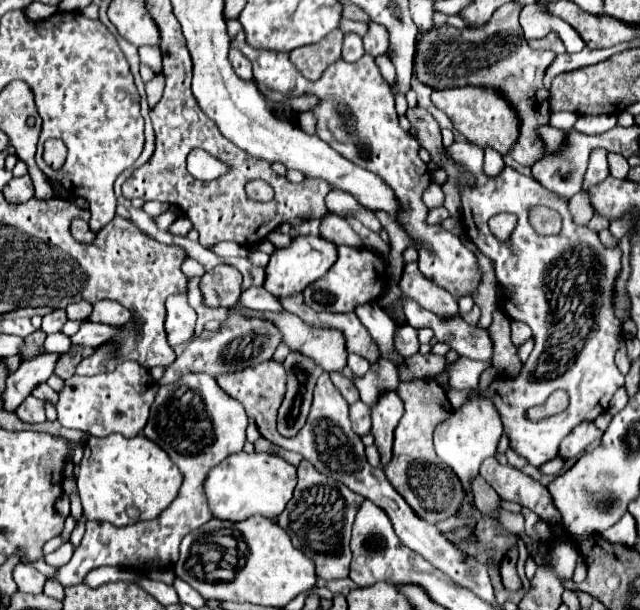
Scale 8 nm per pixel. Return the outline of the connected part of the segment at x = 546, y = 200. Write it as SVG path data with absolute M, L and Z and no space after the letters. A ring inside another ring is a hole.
M454 143L444 151L444 155L448 159L452 159L452 163L456 163L464 173L466 173L466 165L468 165L468 171L474 175L476 185L462 189L462 193L460 193L462 223L466 225L466 233L472 239L472 243L480 249L480 253L494 261L496 281L504 289L504 299L506 299L504 307L506 307L508 319L522 321L522 323L538 323L538 331L534 329L534 333L532 333L534 351L532 351L530 359L524 363L522 373L512 381L494 381L490 385L490 389L484 391L484 395L488 395L494 401L494 405L502 417L502 423L504 423L504 433L510 437L512 449L518 455L522 455L524 459L528 459L530 465L540 467L542 463L556 457L560 441L578 423L594 421L602 411L606 411L612 395L624 385L624 375L614 365L614 355L620 347L618 337L622 331L622 321L614 315L614 287L616 287L618 273L622 269L622 263L620 263L622 251L620 251L620 247L604 249L602 241L598 239L598 233L590 231L586 225L576 225L572 221L572 215L568 211L568 199L548 191L546 187L536 183L534 177L520 175L512 167L504 167L504 171L496 179L486 177L482 173L484 151L480 147L470 145L470 143ZM534 205L550 207L562 215L562 229L558 235L544 237L532 229L532 225L528 221L528 213L530 213L530 207L534 207ZM498 213L514 213L518 217L516 229L512 231L508 243L502 243L496 237L492 237L492 231L488 227L488 219ZM556 389L562 389L570 395L570 405L566 407L566 411L540 419L540 421L530 421L526 411L534 405L542 405L548 399L548 395L554 393Z

